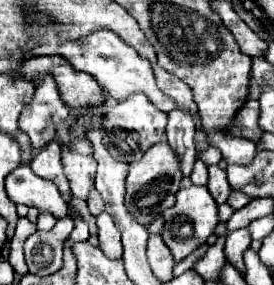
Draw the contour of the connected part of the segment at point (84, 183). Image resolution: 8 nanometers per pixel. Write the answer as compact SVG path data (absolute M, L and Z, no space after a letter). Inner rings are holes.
M62 149L62 165L64 165L64 173L70 181L72 195L78 199L86 199L90 187L94 185L94 175L96 175L94 157Z

